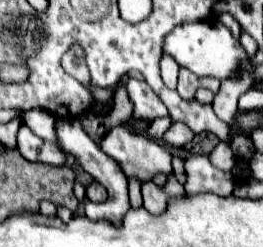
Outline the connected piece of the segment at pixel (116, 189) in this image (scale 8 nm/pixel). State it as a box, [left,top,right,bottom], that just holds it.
[55,119,131,223]

